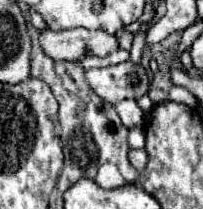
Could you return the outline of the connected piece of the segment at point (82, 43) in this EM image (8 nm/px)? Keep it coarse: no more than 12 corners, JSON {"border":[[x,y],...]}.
{"border":[[44,30],[54,60],[108,56],[120,48],[104,30]]}

